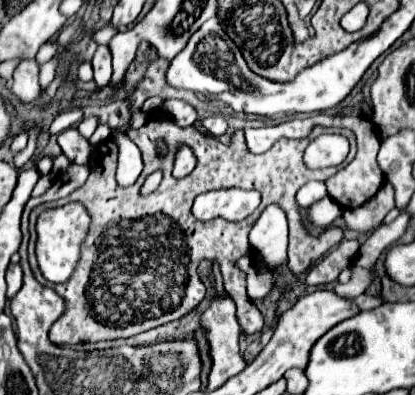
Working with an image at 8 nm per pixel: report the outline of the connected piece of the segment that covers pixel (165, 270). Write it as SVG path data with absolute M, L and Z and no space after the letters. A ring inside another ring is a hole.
M151 116L149 122L139 128L139 130L127 130L127 136L139 146L141 154L143 154L143 172L139 176L139 180L133 184L133 186L119 186L117 180L115 180L115 170L117 170L117 144L113 138L105 140L103 144L95 146L93 152L91 152L91 158L89 158L89 168L91 168L91 174L87 178L87 182L83 184L83 188L75 190L67 202L81 202L89 214L93 216L93 224L91 224L91 230L89 230L89 236L85 240L85 246L83 246L83 254L81 254L81 260L79 260L79 266L73 274L73 278L65 284L51 284L47 282L43 276L41 276L41 270L39 270L39 264L37 262L31 262L31 270L35 274L35 278L39 280L39 284L43 286L49 286L53 288L67 304L67 310L65 314L51 326L51 332L49 332L49 340L53 344L59 344L59 346L69 346L69 344L79 344L79 342L99 342L99 340L119 340L119 338L129 338L129 336L135 336L135 334L141 334L141 332L147 332L151 328L157 328L161 324L167 324L167 322L173 322L173 320L179 320L183 318L185 314L189 314L191 308L191 302L195 302L195 288L201 288L201 280L199 276L195 274L197 272L197 266L201 260L209 260L209 262L217 262L219 268L221 268L221 274L223 274L223 288L225 292L233 298L235 306L237 306L237 320L239 320L239 326L241 326L241 332L243 334L255 334L255 332L262 330L264 327L264 319L258 308L250 301L247 294L247 288L245 288L245 278L247 274L241 272L239 268L233 266L233 262L239 258L239 256L247 256L247 254L253 254L253 248L247 240L247 234L251 230L251 226L257 222L257 218L261 216L261 210L269 204L277 204L285 214L287 214L287 220L289 220L289 266L291 266L291 272L295 276L307 272L323 254L327 254L331 248L335 248L341 240L343 240L343 230L341 228L327 228L323 230L321 234L317 236L311 236L309 234L309 226L305 224L303 216L301 216L301 208L295 200L295 194L297 190L311 182L311 180L326 181L331 176L335 175L339 170L343 169L349 164L356 155L357 144L356 137L352 131L348 129L339 129L339 132L344 135L350 143L350 151L347 159L337 167L333 167L327 170L327 173L321 173L323 170L311 170L307 168L303 161L303 155L308 143L313 139L319 137L325 132L325 127L317 126L313 129L311 134L301 140L291 140L281 138L265 152L265 154L255 155L247 150L247 144L245 144L244 131L237 130L233 136L231 136L231 144L229 146L223 146L219 142L215 142L213 136L205 134L203 126L199 124L193 124L189 128L179 128L175 126L175 122L167 116ZM163 140L167 144L167 154L165 156L159 156L157 154L157 142ZM177 144L189 144L197 156L197 168L183 180L175 180L171 176L171 168L173 168L173 158L175 158L175 152L177 152ZM155 170L161 170L163 172L163 182L161 186L147 198L139 196L139 188L141 184L145 182L147 174L155 172ZM221 188L241 188L243 190L259 190L261 192L261 204L259 208L249 216L245 218L243 222L229 222L229 220L209 220L209 222L195 222L195 216L191 214L191 204L195 200L195 196L199 196L201 192L209 192L209 190L221 190Z

